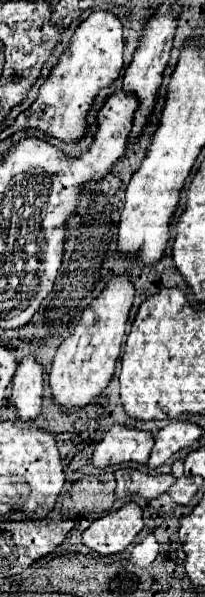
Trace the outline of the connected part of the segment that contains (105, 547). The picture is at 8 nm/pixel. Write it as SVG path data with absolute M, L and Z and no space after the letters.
M128 501L118 511L94 519L92 525L82 533L82 543L102 555L118 553L134 541L142 527L142 509L134 501Z

